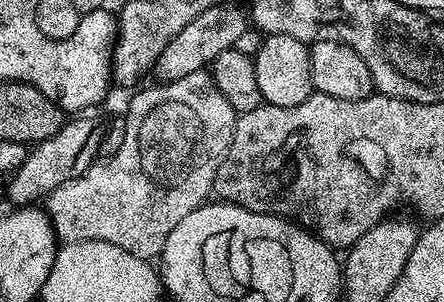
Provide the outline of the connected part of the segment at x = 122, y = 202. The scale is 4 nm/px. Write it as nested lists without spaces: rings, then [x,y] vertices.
[[[200,69],[183,75],[183,79],[168,82],[160,93],[145,89],[133,97],[129,114],[124,114],[126,135],[117,155],[98,159],[83,175],[63,183],[47,198],[49,221],[61,243],[75,241],[102,241],[115,243],[123,251],[131,251],[139,259],[152,262],[160,258],[167,235],[191,211],[206,204],[213,187],[213,176],[221,162],[229,155],[229,144],[237,126],[238,114],[223,99],[219,87],[213,82],[212,72]]]

